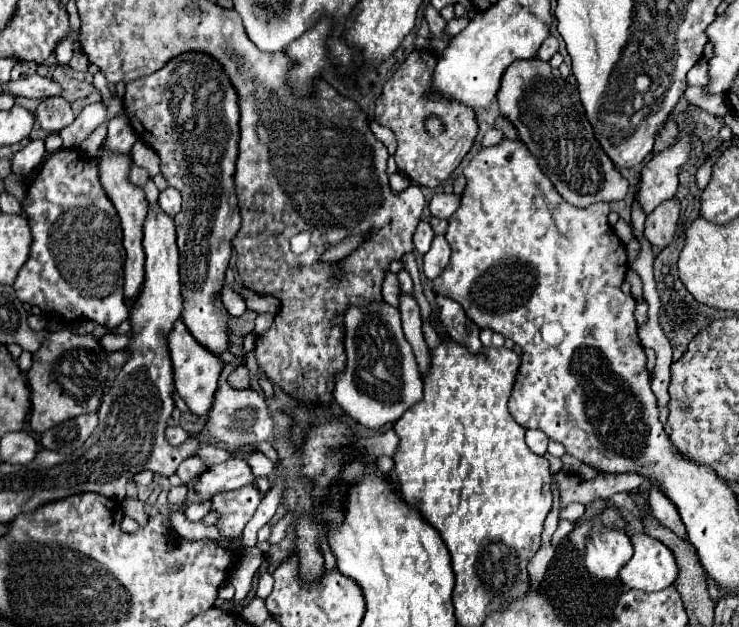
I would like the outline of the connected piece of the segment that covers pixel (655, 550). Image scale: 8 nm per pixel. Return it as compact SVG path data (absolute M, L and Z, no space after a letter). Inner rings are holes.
M636 533L632 535L632 545L634 555L620 571L624 585L642 591L662 591L674 583L678 567L664 543L646 533Z

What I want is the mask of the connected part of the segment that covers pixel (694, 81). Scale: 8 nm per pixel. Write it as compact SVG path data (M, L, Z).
M700 59L690 71L688 71L688 83L690 85L706 85L710 81L708 77L708 61Z

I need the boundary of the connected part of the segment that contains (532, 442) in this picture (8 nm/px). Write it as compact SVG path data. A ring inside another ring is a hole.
M526 431L526 445L534 451L534 453L538 453L538 455L544 455L546 453L546 447L548 447L548 437L546 437L546 433L542 433L542 431Z

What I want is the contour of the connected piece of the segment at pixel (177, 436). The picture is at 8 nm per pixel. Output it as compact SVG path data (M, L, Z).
M168 427L166 429L166 441L174 447L180 447L188 439L188 433L182 427Z

